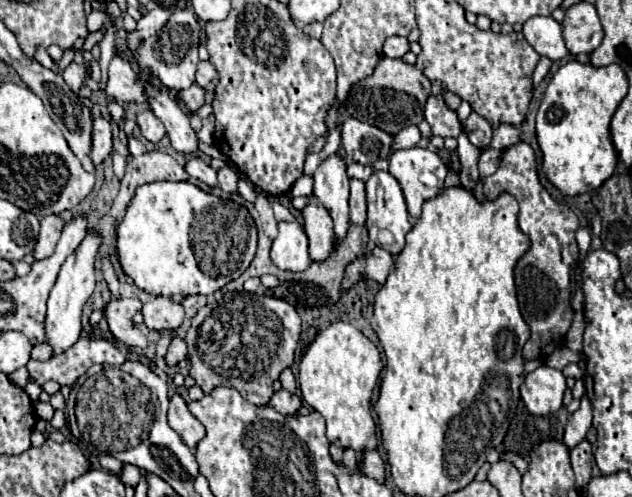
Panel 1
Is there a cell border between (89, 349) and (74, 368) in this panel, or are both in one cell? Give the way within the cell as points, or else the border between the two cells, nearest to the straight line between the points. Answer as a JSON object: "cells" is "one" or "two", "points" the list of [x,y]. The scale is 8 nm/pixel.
{"cells":"one","points":[[82,357]]}

